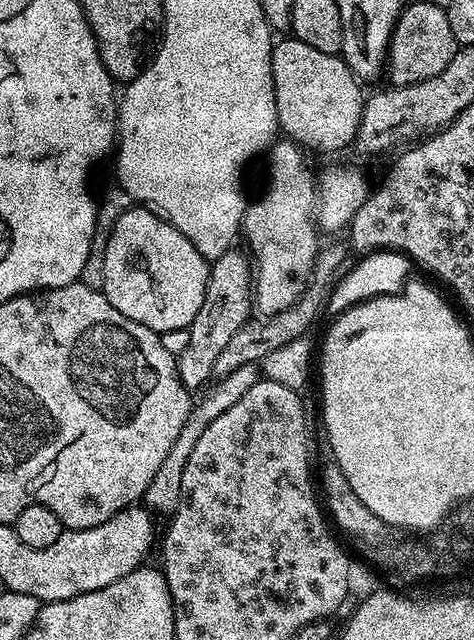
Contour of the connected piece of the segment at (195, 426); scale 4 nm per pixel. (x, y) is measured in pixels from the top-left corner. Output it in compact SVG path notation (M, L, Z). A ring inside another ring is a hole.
M258 364L239 365L237 369L220 376L212 384L212 387L214 386L213 392L206 399L200 400L198 398L194 402L193 409L190 411L183 429L179 429L179 437L175 437L175 445L171 445L171 453L167 453L163 465L159 465L155 478L152 479L151 485L147 485L145 490L143 503L150 512L156 513L158 516L160 516L159 514L165 515L164 517L172 516L173 511L183 501L181 497L183 469L187 465L187 457L191 457L191 449L195 449L195 441L199 441L199 437L203 437L203 429L207 429L207 425L211 425L211 421L215 421L215 417L227 413L227 409L231 409L231 405L235 405L235 401L239 401L239 397L243 397L243 393L247 393L247 389L251 389L251 385L255 385L258 378Z

